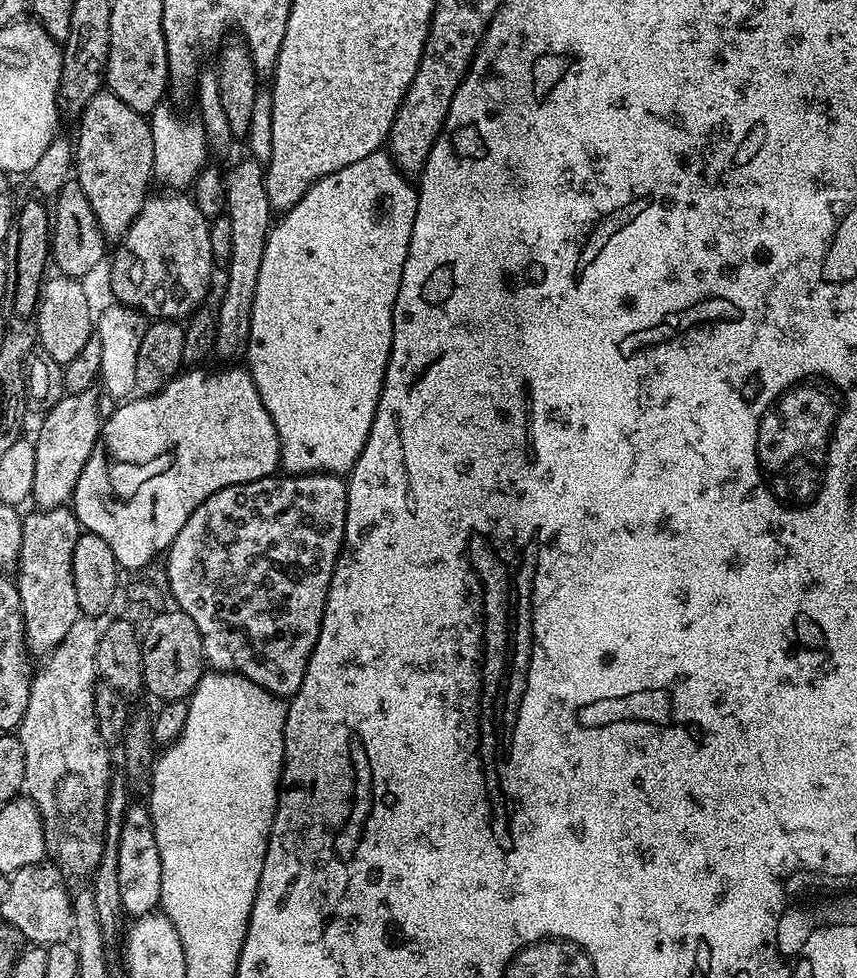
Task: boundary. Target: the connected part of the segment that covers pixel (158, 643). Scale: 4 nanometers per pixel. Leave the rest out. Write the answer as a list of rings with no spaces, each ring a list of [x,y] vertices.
[[[179,610],[171,611],[160,612],[149,622],[140,645],[144,688],[160,702],[187,700],[206,671],[202,634],[198,634],[194,618]]]

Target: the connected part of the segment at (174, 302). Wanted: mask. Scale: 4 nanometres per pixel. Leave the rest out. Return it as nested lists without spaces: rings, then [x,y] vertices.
[[[176,190],[165,192],[165,196],[149,195],[136,220],[119,237],[120,245],[110,256],[112,292],[119,303],[145,314],[153,312],[153,317],[187,318],[201,307],[212,280],[210,220],[198,210],[191,195]]]

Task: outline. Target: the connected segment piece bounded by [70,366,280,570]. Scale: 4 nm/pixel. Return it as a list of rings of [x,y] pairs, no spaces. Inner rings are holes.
[[[200,366],[189,367],[173,376],[171,382],[161,392],[156,392],[152,396],[132,398],[116,407],[114,414],[110,414],[110,418],[103,421],[100,430],[102,450],[90,454],[90,458],[82,470],[82,478],[78,478],[78,486],[72,495],[70,507],[76,513],[83,531],[98,534],[98,538],[102,538],[106,541],[106,546],[110,546],[110,550],[114,550],[114,558],[121,569],[144,568],[159,552],[160,555],[167,553],[174,538],[178,538],[178,530],[182,530],[182,526],[186,526],[186,518],[190,518],[190,514],[194,514],[194,510],[198,510],[198,506],[202,506],[202,502],[206,498],[210,498],[210,494],[214,494],[226,486],[238,486],[246,482],[254,482],[258,478],[266,478],[280,468],[278,430],[274,426],[266,406],[262,406],[262,398],[254,386],[247,367],[224,368],[221,372],[203,372],[202,369],[203,367]]]

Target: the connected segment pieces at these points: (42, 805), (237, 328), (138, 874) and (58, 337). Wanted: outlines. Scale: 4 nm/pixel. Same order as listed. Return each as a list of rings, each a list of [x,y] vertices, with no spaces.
[[[81,615],[70,626],[66,638],[49,652],[40,669],[35,669],[30,686],[30,702],[22,718],[18,735],[22,750],[26,750],[26,782],[24,792],[33,800],[44,818],[44,846],[65,877],[91,877],[100,861],[100,846],[104,842],[104,804],[108,801],[112,760],[108,757],[109,745],[105,744],[98,730],[94,714],[94,694],[98,687],[96,651],[100,641],[101,625],[93,617]]]
[[[247,158],[232,169],[227,169],[224,189],[226,190],[226,214],[230,218],[230,258],[226,265],[228,281],[220,296],[220,308],[216,314],[215,355],[236,356],[245,351],[248,339],[250,314],[254,306],[254,294],[258,286],[258,270],[262,270],[262,258],[268,241],[268,230],[274,223],[274,213],[266,198],[264,185],[265,165],[255,158]]]
[[[129,803],[124,821],[122,834],[118,838],[118,890],[122,894],[122,906],[129,917],[145,916],[147,912],[157,911],[162,894],[162,860],[158,858],[158,842],[154,839],[152,816],[143,803]]]
[[[49,275],[40,285],[40,301],[36,307],[36,338],[39,347],[54,362],[65,365],[82,351],[82,346],[94,335],[94,311],[88,305],[88,292],[74,276]]]

